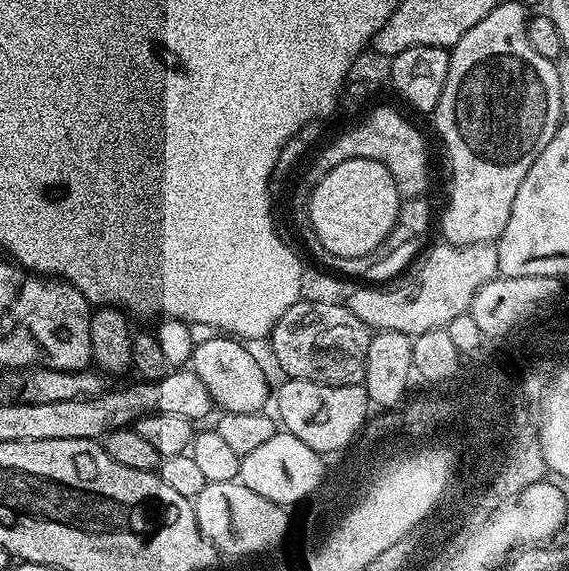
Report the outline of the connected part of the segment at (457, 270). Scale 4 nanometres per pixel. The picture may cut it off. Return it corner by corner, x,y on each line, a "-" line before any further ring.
478,242
472,246
435,246
427,254
423,267
415,274
412,282
399,286
396,290
376,288
367,284
364,290
355,290
346,306
372,331
388,330
402,334
424,334
430,330
447,327
457,316
468,313
475,293
485,283
500,277
497,264
497,245

